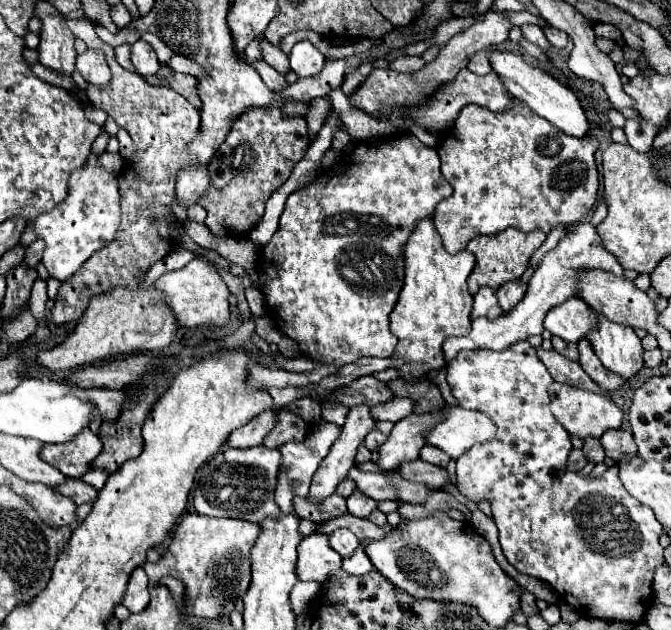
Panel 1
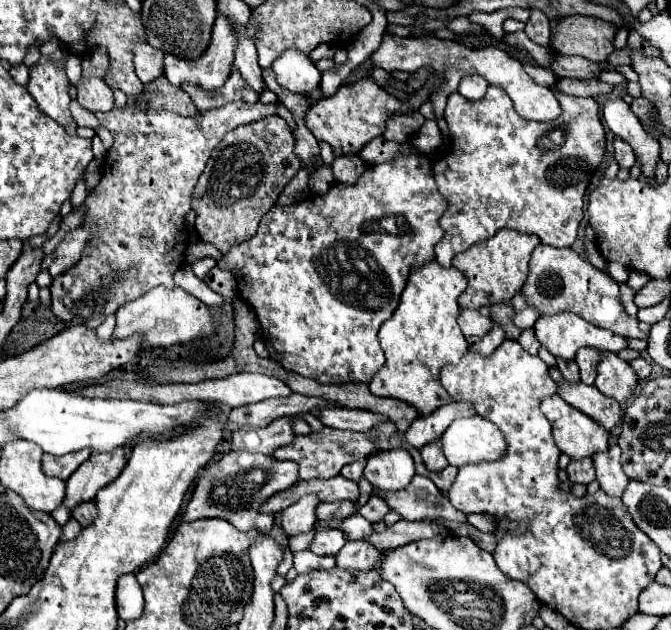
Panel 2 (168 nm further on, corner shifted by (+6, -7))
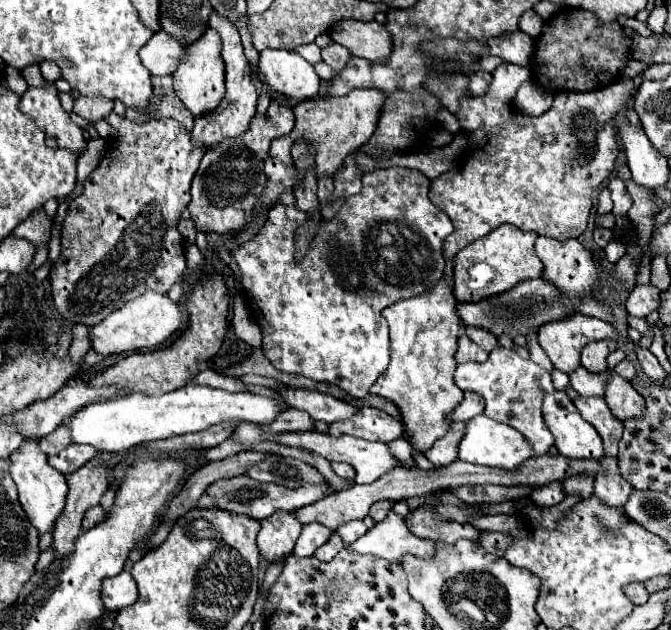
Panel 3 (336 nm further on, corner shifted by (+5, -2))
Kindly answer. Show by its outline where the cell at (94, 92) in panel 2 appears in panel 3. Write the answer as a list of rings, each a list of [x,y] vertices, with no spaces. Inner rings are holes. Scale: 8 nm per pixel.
[[[79,96],[75,100],[75,114],[79,114],[81,118],[89,120],[89,122],[97,122],[107,118],[113,112],[113,102],[105,100],[105,98],[89,98],[89,96]]]

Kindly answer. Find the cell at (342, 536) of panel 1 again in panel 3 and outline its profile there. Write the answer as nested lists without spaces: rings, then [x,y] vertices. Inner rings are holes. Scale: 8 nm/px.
[[[307,524],[301,530],[301,536],[295,542],[295,556],[311,556],[319,546],[323,546],[333,532],[321,524]]]

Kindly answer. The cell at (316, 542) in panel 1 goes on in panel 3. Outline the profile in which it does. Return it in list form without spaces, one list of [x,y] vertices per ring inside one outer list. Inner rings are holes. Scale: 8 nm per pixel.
[[[333,532],[331,538],[329,538],[329,540],[315,552],[315,556],[317,556],[319,560],[323,560],[323,562],[329,562],[341,548],[343,548],[343,540],[339,538],[337,532]]]

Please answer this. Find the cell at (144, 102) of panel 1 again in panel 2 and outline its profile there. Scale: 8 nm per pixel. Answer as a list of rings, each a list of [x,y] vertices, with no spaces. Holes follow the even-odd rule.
[[[226,103],[224,107],[210,109],[204,113],[196,113],[194,117],[182,117],[164,109],[136,109],[132,105],[114,107],[108,113],[94,113],[102,127],[106,127],[114,135],[114,145],[104,159],[104,175],[96,187],[96,191],[86,199],[86,221],[98,225],[98,235],[92,239],[88,249],[84,249],[84,257],[66,271],[56,277],[50,286],[51,311],[64,323],[72,323],[74,309],[80,303],[80,315],[84,305],[84,315],[90,315],[90,327],[98,327],[106,315],[116,313],[124,303],[138,299],[148,289],[156,285],[172,287],[172,275],[176,269],[184,265],[184,255],[188,247],[188,235],[184,227],[184,217],[190,211],[190,195],[200,173],[206,167],[206,161],[212,149],[222,141],[222,137],[238,127],[252,123],[256,119],[278,115],[280,103]]]

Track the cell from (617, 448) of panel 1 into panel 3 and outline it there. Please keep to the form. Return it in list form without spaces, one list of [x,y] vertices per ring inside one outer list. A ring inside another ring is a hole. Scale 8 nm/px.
[[[601,458],[599,464],[607,470],[605,476],[595,478],[595,496],[605,502],[605,506],[625,506],[625,498],[631,494],[631,484],[619,474],[617,458]]]

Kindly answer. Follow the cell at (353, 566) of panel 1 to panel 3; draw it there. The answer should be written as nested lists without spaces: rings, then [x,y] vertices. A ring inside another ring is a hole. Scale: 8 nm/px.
[[[391,510],[383,522],[377,522],[357,542],[353,542],[351,550],[359,554],[373,554],[385,560],[401,562],[405,554],[413,554],[417,558],[433,558],[435,542],[409,534],[405,518]]]

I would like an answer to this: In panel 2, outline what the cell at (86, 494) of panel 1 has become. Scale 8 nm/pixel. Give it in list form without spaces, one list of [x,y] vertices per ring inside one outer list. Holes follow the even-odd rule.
[[[92,501],[78,503],[78,505],[72,509],[72,515],[74,515],[74,519],[76,519],[82,527],[86,527],[86,525],[90,525],[90,523],[94,521],[94,517],[96,517],[96,505],[94,505]]]

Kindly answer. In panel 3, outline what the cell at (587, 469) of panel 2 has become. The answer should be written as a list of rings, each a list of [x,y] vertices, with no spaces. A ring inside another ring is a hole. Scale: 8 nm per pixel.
[[[579,474],[579,476],[573,476],[573,478],[567,478],[563,482],[563,492],[567,496],[579,496],[579,498],[591,498],[593,496],[593,478],[585,476],[585,474]]]

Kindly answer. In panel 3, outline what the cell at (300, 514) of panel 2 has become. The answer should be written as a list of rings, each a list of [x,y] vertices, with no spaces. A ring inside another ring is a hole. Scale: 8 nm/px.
[[[275,512],[273,516],[261,520],[261,530],[257,534],[257,548],[261,558],[267,562],[285,558],[293,550],[301,528],[303,524],[295,518],[293,512]]]

